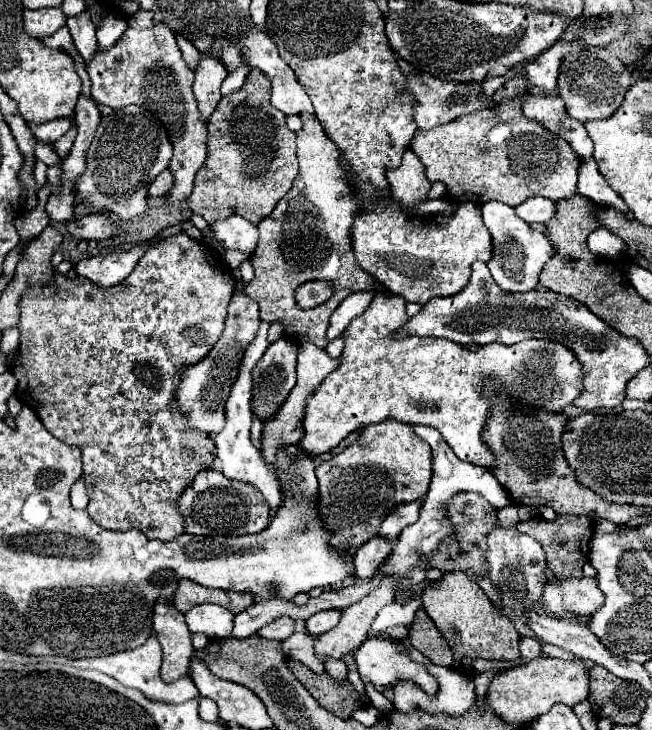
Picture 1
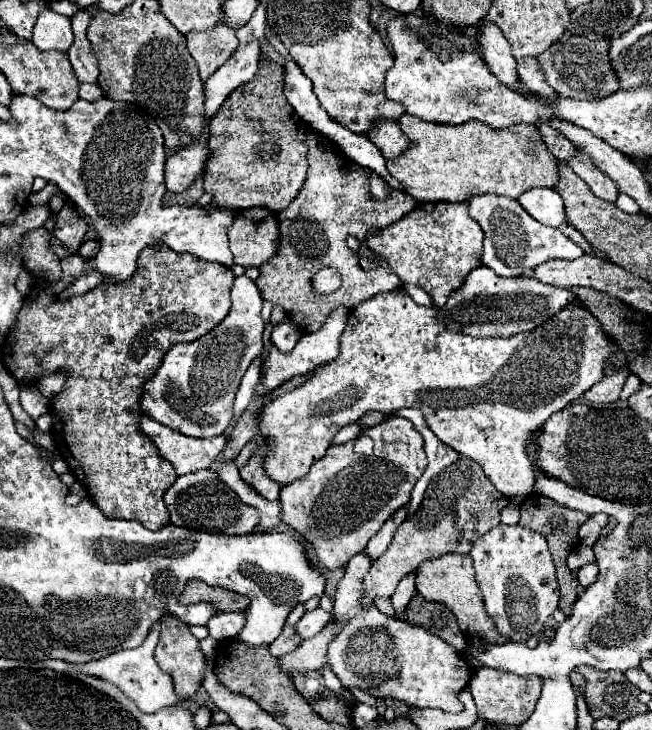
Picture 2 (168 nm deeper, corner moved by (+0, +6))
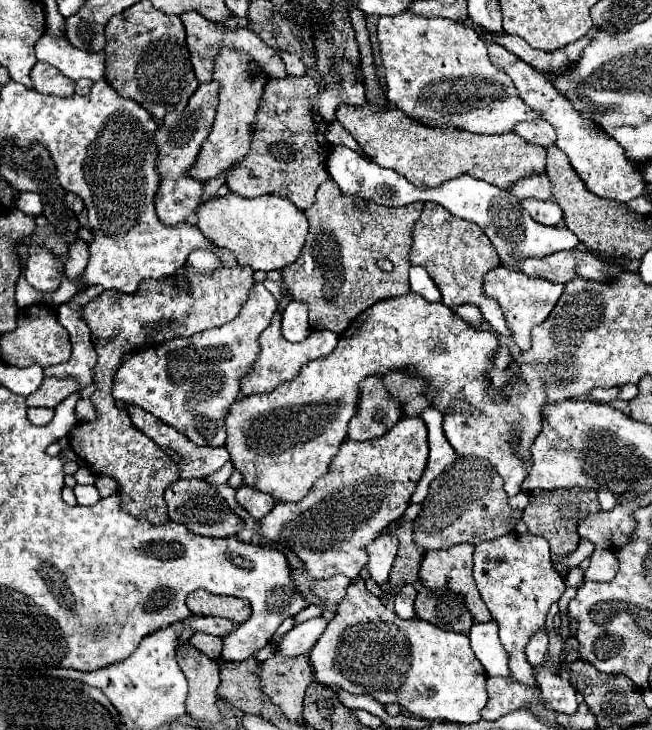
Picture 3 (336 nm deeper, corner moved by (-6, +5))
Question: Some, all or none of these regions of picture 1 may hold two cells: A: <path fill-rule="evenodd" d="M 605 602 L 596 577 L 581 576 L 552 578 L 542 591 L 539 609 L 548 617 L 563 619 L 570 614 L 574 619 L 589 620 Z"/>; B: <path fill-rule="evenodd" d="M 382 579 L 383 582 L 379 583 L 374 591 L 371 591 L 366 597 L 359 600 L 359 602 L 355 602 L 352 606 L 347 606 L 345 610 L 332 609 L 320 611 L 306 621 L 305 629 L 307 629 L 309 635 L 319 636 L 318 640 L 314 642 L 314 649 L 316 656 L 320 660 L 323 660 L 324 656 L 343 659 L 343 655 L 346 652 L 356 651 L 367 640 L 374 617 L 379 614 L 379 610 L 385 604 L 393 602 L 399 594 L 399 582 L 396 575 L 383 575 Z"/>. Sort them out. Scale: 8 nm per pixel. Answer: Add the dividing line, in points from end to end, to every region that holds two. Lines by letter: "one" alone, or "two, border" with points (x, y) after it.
A: one
B: two, border (343, 610), (337, 623), (319, 637)

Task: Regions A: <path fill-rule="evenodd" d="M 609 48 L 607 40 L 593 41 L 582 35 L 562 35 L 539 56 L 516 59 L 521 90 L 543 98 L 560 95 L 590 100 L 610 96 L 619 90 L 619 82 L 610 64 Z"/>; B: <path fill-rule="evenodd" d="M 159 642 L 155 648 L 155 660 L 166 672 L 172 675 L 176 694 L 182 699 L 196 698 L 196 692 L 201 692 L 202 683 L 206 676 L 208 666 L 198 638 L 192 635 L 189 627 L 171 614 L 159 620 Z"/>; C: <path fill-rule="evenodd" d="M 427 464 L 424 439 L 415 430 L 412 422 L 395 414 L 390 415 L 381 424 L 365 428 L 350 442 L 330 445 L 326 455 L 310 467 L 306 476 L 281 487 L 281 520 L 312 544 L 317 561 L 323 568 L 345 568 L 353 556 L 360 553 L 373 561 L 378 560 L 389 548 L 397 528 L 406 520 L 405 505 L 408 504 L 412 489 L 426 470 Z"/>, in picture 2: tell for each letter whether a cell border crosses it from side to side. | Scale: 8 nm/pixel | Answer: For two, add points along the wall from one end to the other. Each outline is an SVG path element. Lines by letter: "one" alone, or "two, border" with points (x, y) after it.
A: two, border (535, 57), (543, 78), (557, 94)
B: one
C: two, border (404, 507), (400, 507), (368, 540), (368, 543), (362, 550), (363, 552)

